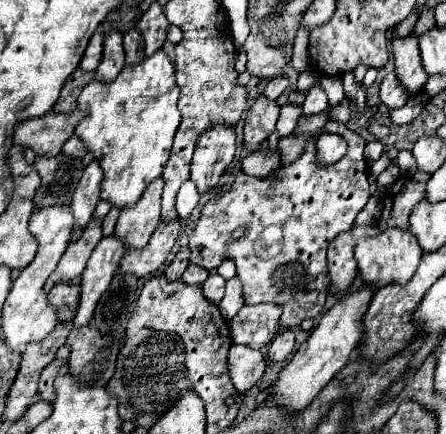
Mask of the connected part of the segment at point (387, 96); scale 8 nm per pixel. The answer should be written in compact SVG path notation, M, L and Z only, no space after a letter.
M389 72L381 82L379 98L389 110L395 110L395 108L401 108L407 102L409 92L405 90L405 86L401 86L401 82L397 82L395 72Z

